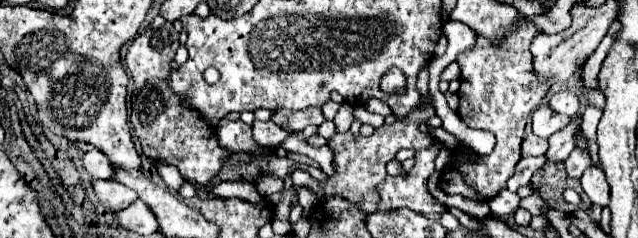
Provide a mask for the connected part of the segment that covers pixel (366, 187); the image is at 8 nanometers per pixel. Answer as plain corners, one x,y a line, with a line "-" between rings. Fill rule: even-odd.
426,64
420,72
418,72
418,92
420,92
420,106
416,110
412,110
410,114
406,114
402,120
396,120
394,124
390,126
380,126
372,136
364,138
352,138
350,132
344,132
344,134
336,134
334,138
328,140
328,144
334,148
334,162
336,162
336,176
330,178
330,182
318,182
314,180
308,172
302,172
302,170
296,170
292,172
292,188
294,188
294,194
292,194
292,204
298,202
298,190
300,188
306,188
310,192
314,192
318,196
318,200
326,200
330,196
342,196
346,198
352,206
358,206
360,210
372,214
376,208
378,208
378,202
380,202
380,194
376,190
376,186
380,182
386,180
386,164
390,160
396,158
398,150
402,148
412,148
412,150
418,150
418,148
426,148
428,144
428,134
420,132
418,126
423,122
426,122
432,116
436,116
436,110
434,106
430,104
430,96
428,96
428,68
430,64

